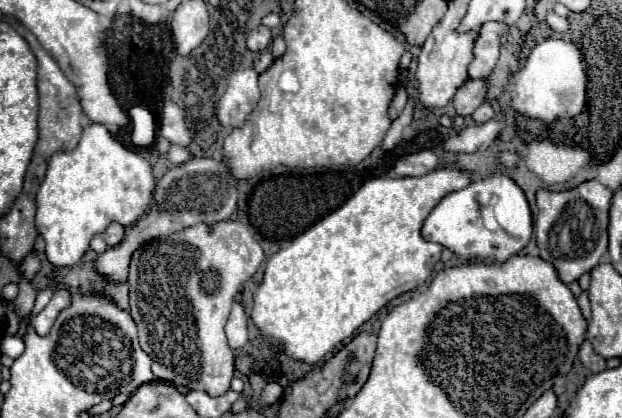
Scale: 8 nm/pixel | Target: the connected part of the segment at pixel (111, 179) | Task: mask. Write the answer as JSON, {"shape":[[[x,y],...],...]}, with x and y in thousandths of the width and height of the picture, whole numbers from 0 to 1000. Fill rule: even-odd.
{"shape":[[[138,299],[119,356],[90,361],[58,467],[58,548],[74,577],[74,615],[87,639],[122,634],[145,572],[177,533],[212,538],[241,490],[248,457],[244,400],[222,366],[209,361],[167,299]]]}

